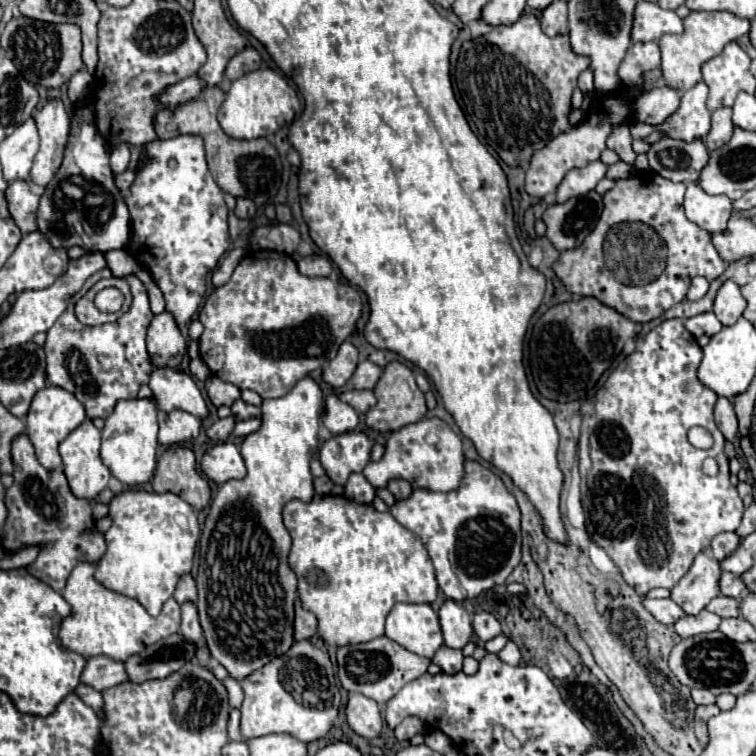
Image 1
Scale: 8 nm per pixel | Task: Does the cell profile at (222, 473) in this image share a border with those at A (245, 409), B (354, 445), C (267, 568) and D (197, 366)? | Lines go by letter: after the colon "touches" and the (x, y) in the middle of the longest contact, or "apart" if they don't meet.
A: apart
B: apart
C: touches (244, 465)
D: apart

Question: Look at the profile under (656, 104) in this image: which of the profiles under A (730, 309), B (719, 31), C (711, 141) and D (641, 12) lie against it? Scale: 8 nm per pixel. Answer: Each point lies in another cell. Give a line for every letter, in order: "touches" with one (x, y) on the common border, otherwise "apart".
A: apart
B: touches (672, 87)
C: apart
D: apart

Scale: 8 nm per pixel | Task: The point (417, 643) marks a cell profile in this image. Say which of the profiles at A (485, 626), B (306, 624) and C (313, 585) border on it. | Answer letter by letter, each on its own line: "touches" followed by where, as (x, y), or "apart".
A: apart
B: apart
C: touches (399, 603)

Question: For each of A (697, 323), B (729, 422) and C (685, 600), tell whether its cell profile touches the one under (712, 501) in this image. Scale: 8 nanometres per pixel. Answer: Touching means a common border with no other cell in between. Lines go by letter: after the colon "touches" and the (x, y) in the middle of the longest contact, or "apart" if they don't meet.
A: touches (689, 331)
B: touches (716, 422)
C: touches (688, 570)

